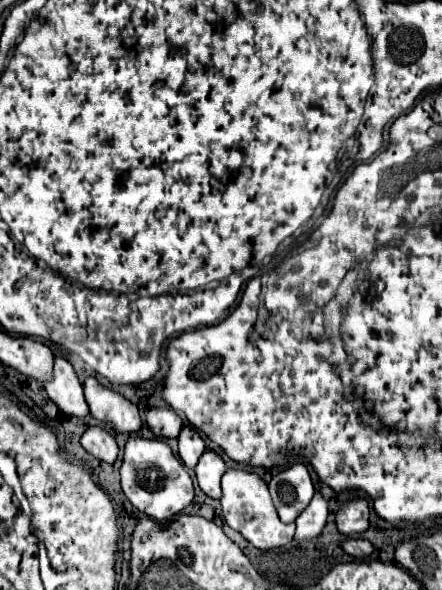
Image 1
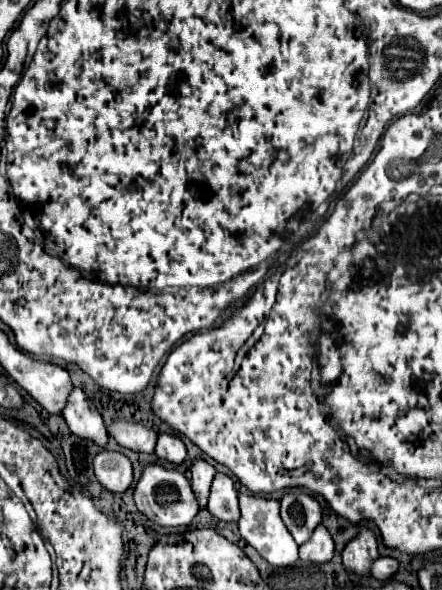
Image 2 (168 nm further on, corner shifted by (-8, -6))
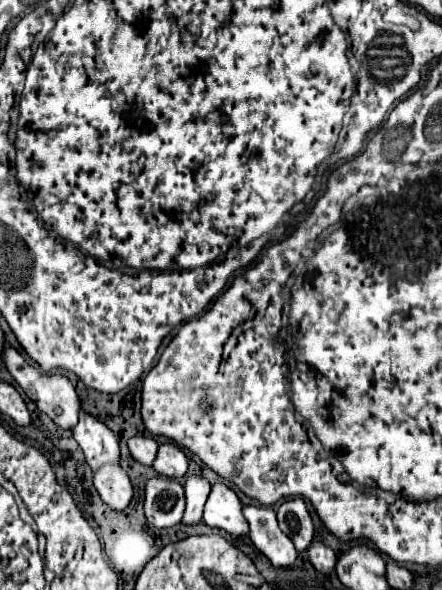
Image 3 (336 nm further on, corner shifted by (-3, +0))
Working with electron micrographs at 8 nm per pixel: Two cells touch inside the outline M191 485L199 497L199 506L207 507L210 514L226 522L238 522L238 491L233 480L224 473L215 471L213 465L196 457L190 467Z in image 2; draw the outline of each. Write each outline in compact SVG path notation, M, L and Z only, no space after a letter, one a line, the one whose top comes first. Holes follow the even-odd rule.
M196 457L192 461L190 472L192 472L191 485L196 492L196 496L199 497L199 506L201 508L207 507L209 489L217 471L208 461Z
M215 473L209 489L207 502L208 511L217 519L226 522L238 522L239 510L238 491L233 480L224 473Z

